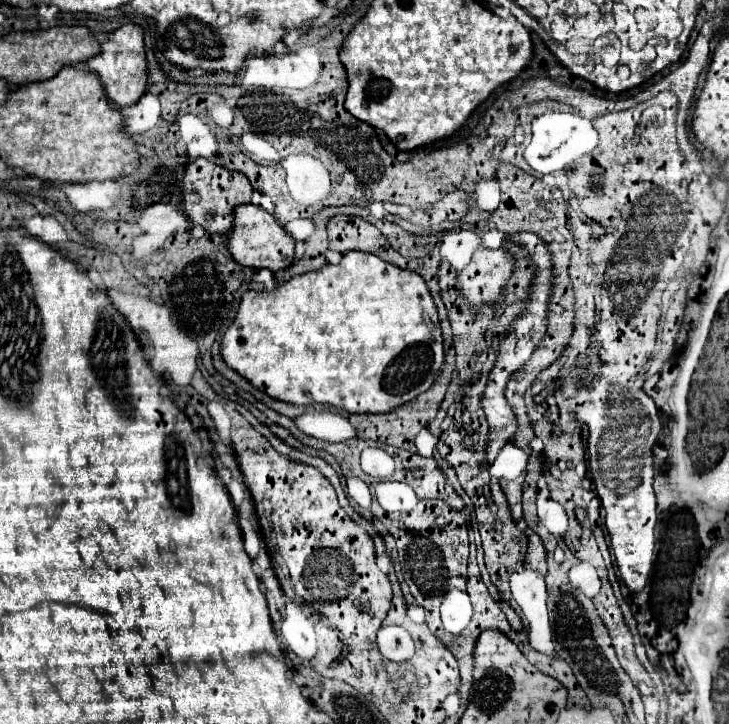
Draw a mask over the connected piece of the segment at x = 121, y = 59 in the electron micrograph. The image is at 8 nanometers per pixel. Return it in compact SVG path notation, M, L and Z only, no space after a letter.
M126 24L110 34L110 40L102 44L102 52L88 60L92 72L102 78L108 98L116 106L128 106L140 100L140 96L148 88L148 64L144 52L144 30L138 24Z

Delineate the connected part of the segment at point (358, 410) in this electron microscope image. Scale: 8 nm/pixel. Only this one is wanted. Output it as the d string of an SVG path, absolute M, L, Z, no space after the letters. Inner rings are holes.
M346 252L342 262L336 266L324 266L318 272L308 272L308 274L300 274L290 278L288 282L284 282L282 286L278 286L272 292L246 292L242 296L242 304L238 310L238 316L234 320L236 324L232 324L222 340L222 356L226 360L226 364L230 368L234 368L238 374L242 374L248 382L252 382L258 390L266 392L268 396L288 402L288 404L300 404L300 406L308 406L308 404L330 404L336 408L342 408L346 412L352 414L362 414L362 412L370 412L370 414L386 414L410 400L414 400L416 396L420 396L422 392L430 390L430 386L436 382L436 374L444 364L444 346L442 346L442 330L440 330L440 320L438 320L438 312L434 306L434 300L430 296L430 290L426 286L426 280L414 272L414 270L402 270L390 262L380 260L378 256L372 256L368 252ZM348 344L406 344L406 356L340 356L340 352L348 350Z

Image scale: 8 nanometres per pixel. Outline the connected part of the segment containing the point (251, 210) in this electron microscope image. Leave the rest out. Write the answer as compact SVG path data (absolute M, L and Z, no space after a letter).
M244 204L236 208L236 222L228 236L228 250L236 262L258 270L268 268L272 272L278 272L294 262L294 248L296 242L292 234L286 232L284 226L280 226L268 210L254 204Z

